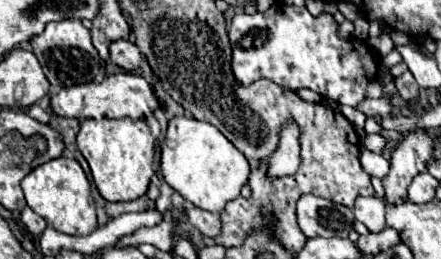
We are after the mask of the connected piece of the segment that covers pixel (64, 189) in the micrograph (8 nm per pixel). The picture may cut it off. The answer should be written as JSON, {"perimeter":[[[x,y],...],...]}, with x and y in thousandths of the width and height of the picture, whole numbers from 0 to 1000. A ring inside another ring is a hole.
{"perimeter":[[[136,602],[77,649],[50,695],[50,734],[59,749],[63,795],[91,826],[122,888],[145,903],[204,903],[218,888],[218,795],[209,772],[204,703],[168,610]]]}

